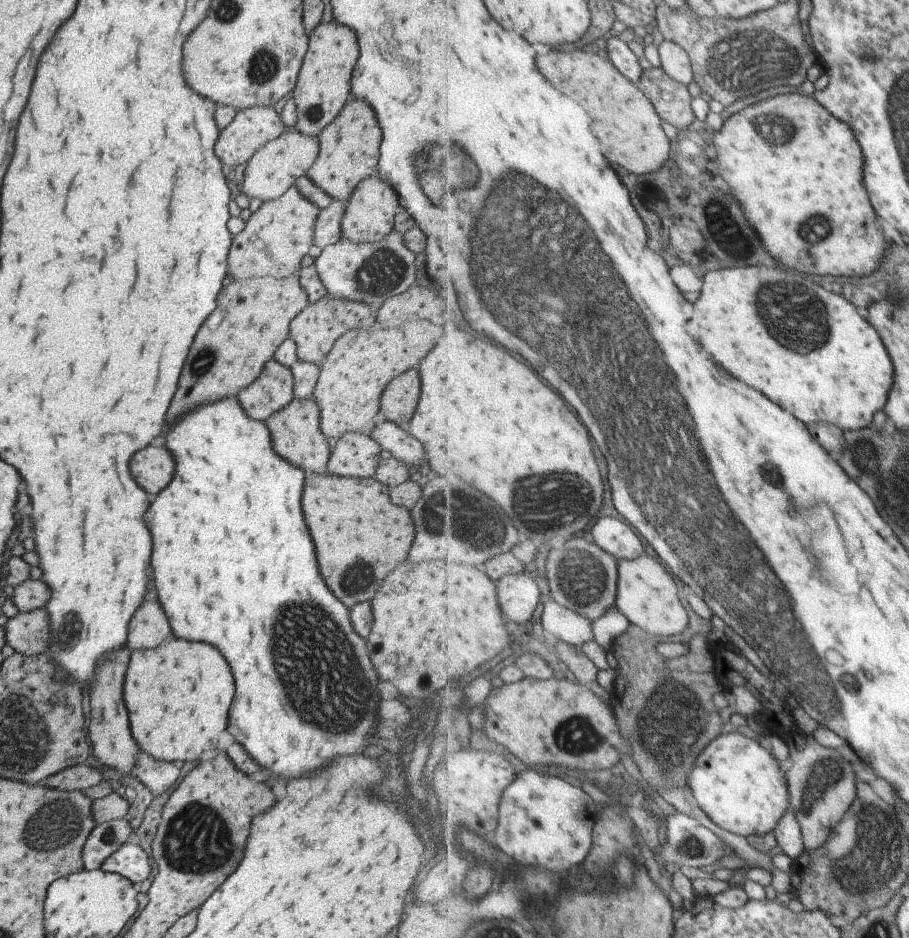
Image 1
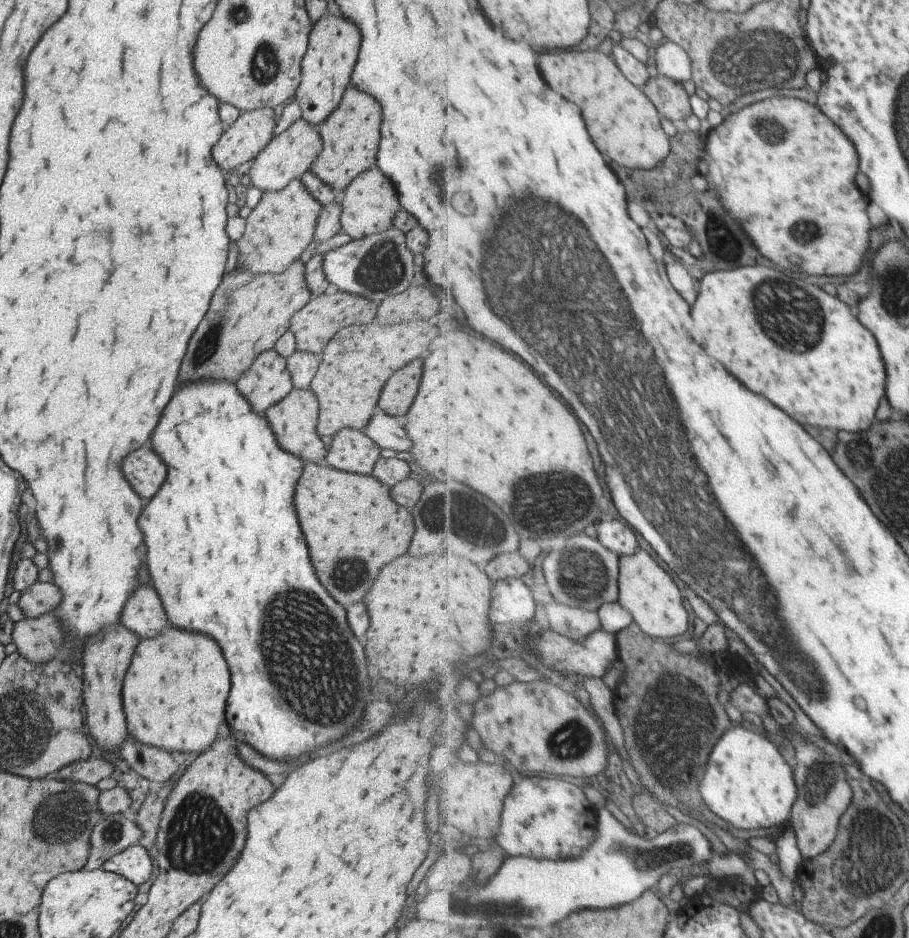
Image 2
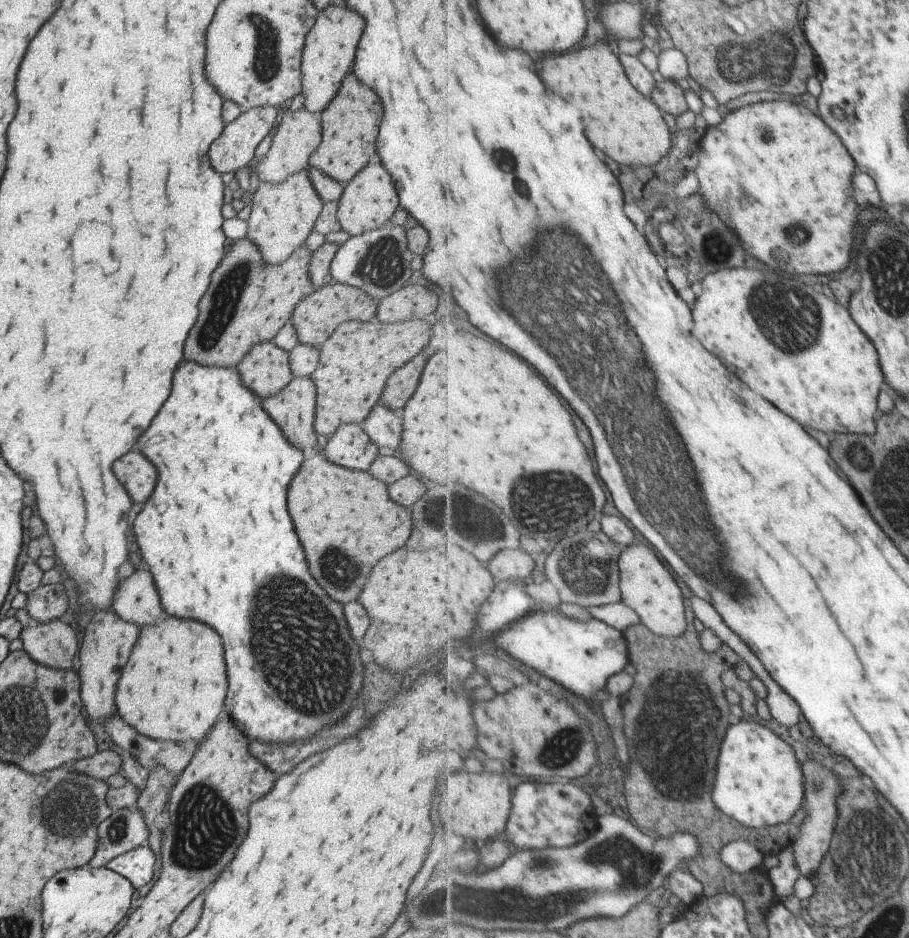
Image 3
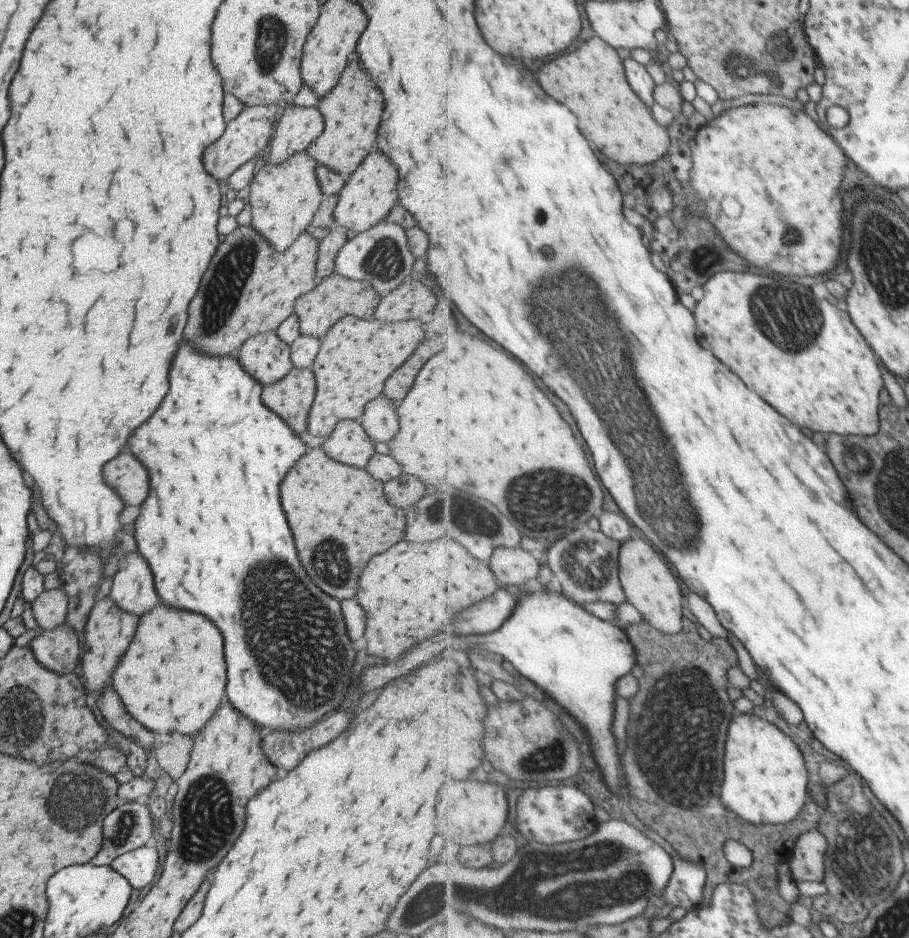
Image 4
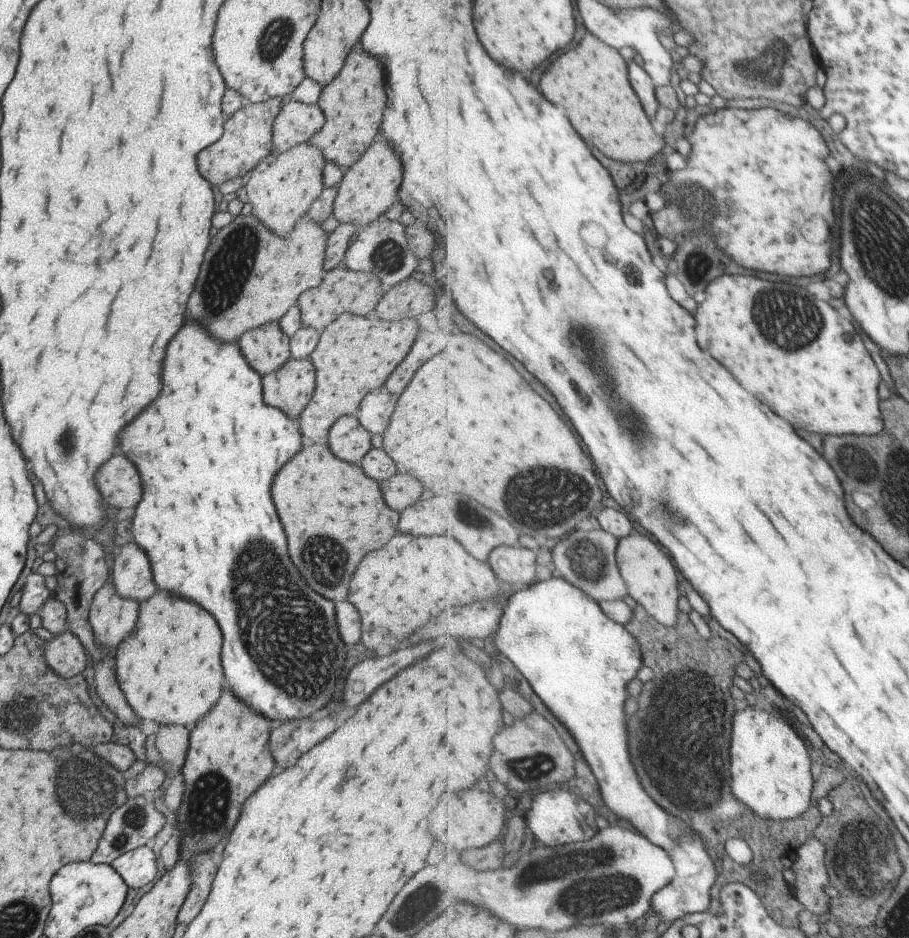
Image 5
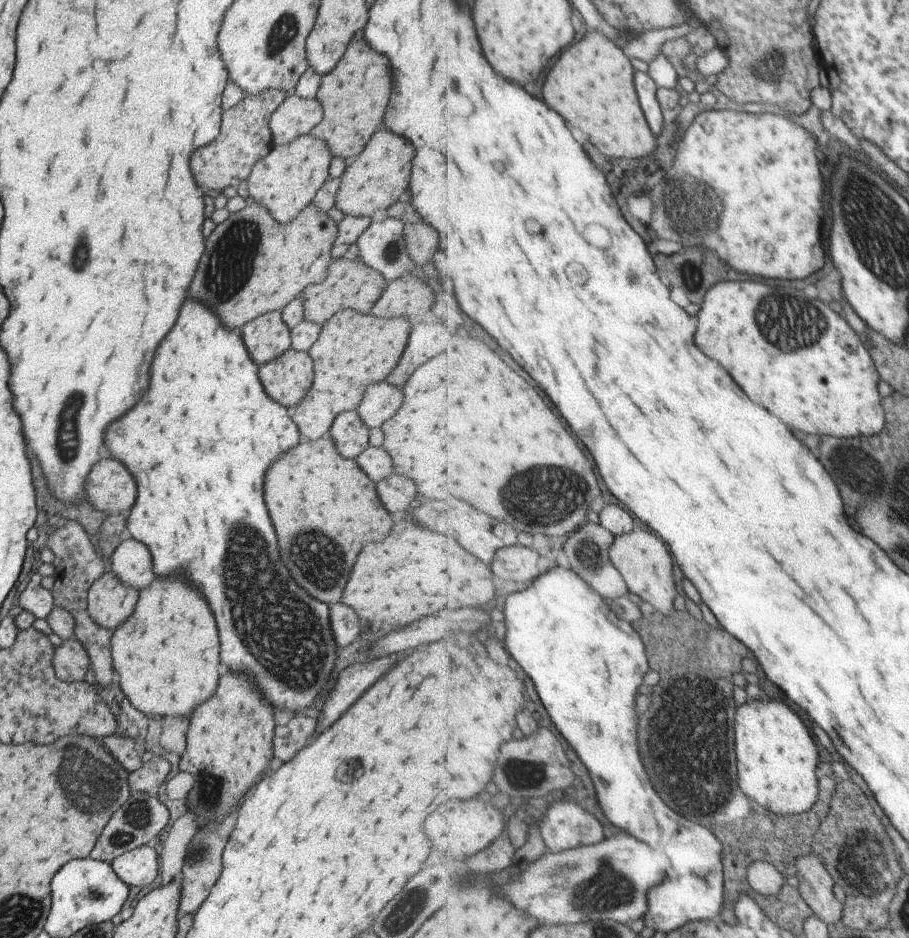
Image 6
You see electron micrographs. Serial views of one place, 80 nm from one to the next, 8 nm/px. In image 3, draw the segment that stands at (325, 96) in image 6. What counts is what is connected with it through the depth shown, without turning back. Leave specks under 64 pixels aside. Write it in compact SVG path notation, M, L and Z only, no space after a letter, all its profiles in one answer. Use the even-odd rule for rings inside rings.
M349 72L335 98L327 108L321 112L321 142L308 156L308 166L318 168L342 186L355 172L359 172L367 160L375 154L375 136L377 136L377 124L381 120L381 104L379 98L359 84L355 76Z

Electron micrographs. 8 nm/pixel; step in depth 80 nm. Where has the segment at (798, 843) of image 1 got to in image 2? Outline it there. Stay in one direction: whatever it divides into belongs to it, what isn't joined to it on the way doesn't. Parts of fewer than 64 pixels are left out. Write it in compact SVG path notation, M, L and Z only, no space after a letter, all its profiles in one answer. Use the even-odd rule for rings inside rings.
M791 822L785 824L785 830L775 841L779 868L783 875L793 882L798 880L804 856L798 847L798 838Z

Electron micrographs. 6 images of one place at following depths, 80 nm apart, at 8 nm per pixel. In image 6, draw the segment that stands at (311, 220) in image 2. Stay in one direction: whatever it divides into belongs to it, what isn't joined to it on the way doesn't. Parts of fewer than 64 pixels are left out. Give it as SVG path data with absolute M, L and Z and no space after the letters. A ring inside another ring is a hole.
M310 133L302 134L288 143L274 145L250 170L246 180L247 194L255 203L263 205L278 223L285 224L295 218L321 188L327 178L329 160L331 154L327 150L327 144Z

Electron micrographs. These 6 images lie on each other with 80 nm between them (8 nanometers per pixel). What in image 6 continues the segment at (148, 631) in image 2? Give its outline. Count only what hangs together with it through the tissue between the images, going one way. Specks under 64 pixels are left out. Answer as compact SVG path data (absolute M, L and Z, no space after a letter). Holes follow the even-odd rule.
M135 539L121 541L111 553L108 568L124 584L137 592L143 584L151 582L151 556L149 550Z

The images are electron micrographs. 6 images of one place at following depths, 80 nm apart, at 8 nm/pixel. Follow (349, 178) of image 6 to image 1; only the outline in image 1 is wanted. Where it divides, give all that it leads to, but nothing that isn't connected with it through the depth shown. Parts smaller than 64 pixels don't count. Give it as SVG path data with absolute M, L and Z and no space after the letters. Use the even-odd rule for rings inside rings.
M369 176L367 180L360 180L358 185L351 191L345 202L344 211L340 220L341 236L347 241L364 243L381 240L386 234L393 231L395 215L399 213L400 206L395 192L381 182L375 176Z

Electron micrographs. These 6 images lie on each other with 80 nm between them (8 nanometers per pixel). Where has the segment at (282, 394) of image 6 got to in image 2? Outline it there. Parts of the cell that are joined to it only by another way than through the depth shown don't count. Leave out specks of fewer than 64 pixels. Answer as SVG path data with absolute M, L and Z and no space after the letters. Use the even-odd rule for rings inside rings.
M291 388L291 392L287 396L283 396L279 400L279 404L271 404L271 408L267 408L265 412L265 418L267 422L271 424L271 430L275 432L275 438L277 438L277 444L299 456L301 460L319 460L323 454L325 454L325 446L321 444L321 440L315 436L315 424L317 424L317 400L313 396L311 390L299 390L299 388Z

